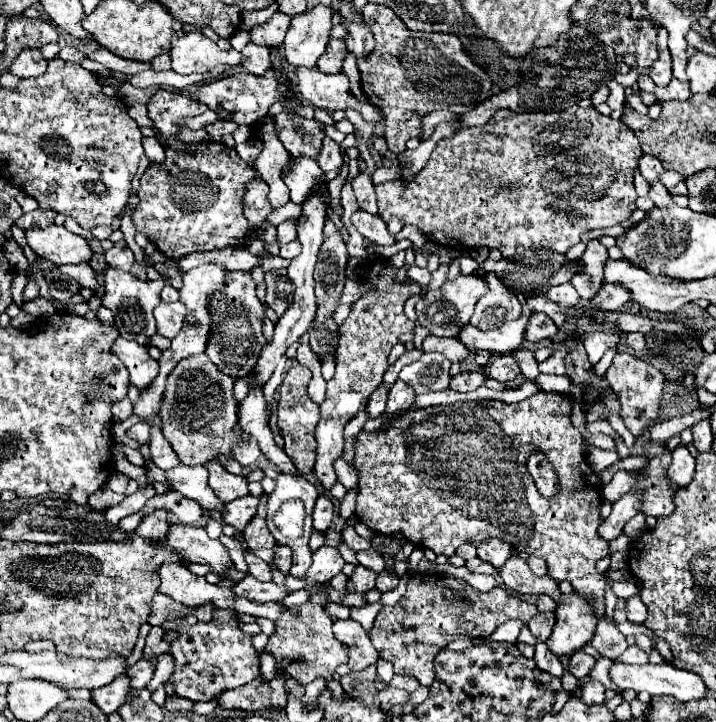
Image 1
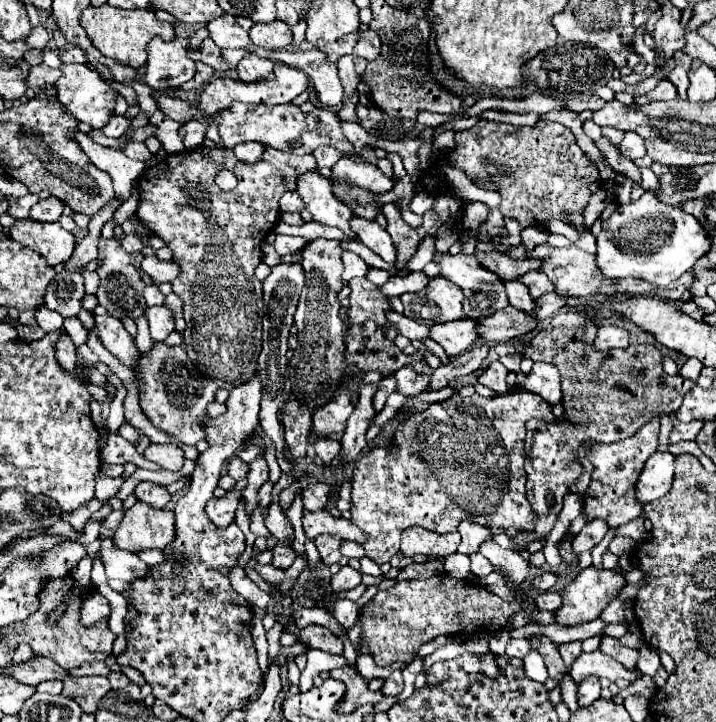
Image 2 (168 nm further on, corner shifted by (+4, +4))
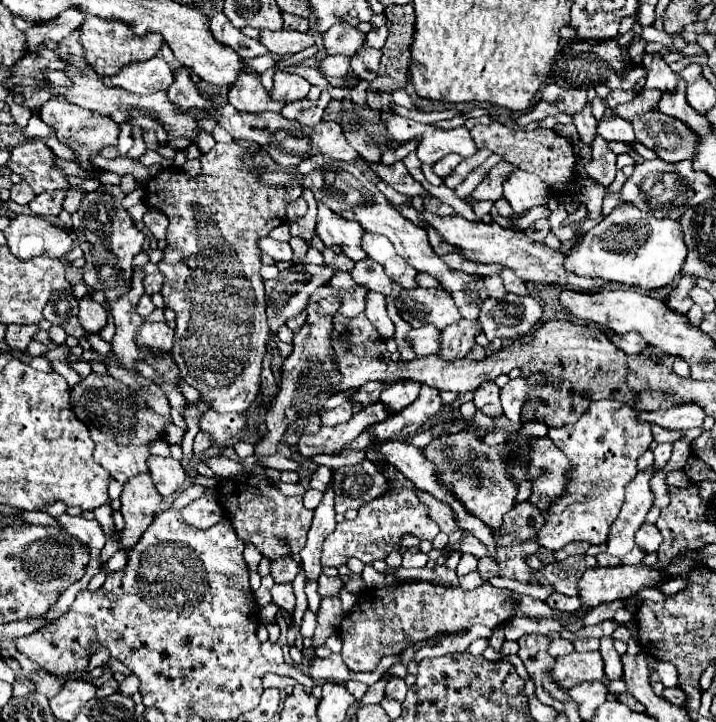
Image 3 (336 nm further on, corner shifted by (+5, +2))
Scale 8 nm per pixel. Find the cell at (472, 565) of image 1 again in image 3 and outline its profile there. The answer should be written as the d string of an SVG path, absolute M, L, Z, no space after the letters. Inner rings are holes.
M483 557L483 559L479 559L477 571L479 571L479 575L483 577L483 581L489 581L491 577L499 575L499 567L497 567L497 561L495 561L495 559L491 559L491 557Z

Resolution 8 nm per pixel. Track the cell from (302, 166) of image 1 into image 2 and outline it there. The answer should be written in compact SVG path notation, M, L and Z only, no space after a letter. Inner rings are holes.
M316 171L300 179L298 195L304 199L306 209L312 213L314 221L330 227L338 227L348 239L354 239L356 233L350 229L352 211L348 205L338 201L330 189L330 181L320 177Z

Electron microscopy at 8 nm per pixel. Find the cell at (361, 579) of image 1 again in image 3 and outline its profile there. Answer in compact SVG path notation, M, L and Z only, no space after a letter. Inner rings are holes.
M319 575L319 595L321 597L329 597L329 595L339 595L339 591L343 589L343 581L341 577L327 577L327 575Z

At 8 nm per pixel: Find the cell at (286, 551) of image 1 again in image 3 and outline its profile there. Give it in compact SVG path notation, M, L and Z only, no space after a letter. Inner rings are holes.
M287 557L287 559L275 559L275 563L271 563L271 575L273 575L273 579L277 583L293 581L297 573L299 573L299 565L291 557Z

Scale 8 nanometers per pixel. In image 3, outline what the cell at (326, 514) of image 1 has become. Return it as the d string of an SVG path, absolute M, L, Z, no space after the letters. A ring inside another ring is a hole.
M307 489L305 495L303 495L303 505L305 505L307 509L315 509L315 507L319 505L321 497L323 497L321 491L317 491L317 489Z

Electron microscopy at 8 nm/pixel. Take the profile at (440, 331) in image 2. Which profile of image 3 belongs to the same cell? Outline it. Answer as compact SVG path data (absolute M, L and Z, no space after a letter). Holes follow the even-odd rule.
M423 325L419 329L413 329L407 339L413 343L417 355L423 357L423 355L439 353L439 335L441 335L441 329L431 327L431 325Z

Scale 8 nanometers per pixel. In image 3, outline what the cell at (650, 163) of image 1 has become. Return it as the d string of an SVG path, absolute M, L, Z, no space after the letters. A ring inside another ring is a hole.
M617 115L603 117L597 125L597 133L607 141L619 141L619 143L627 143L627 145L635 143L635 133L633 133L631 123Z

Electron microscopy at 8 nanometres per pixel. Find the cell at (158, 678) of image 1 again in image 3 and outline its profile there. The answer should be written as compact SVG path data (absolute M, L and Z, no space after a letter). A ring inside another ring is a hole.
M129 675L129 677L125 677L125 679L121 681L119 693L123 693L123 695L133 695L133 693L139 691L139 685L141 685L139 677L137 677L137 675Z

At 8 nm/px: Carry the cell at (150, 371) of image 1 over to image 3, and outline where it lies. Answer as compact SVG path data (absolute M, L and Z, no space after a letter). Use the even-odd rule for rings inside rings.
M85 295L79 299L79 321L89 335L95 335L107 325L107 311Z

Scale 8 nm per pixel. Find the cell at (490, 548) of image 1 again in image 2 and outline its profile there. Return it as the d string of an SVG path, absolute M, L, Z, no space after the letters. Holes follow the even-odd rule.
M468 519L460 521L458 533L462 537L462 541L458 545L458 553L468 553L468 555L476 553L480 543L490 539L490 535L492 535L492 533L488 533L488 529L484 529L482 525L476 525L474 521L468 521Z

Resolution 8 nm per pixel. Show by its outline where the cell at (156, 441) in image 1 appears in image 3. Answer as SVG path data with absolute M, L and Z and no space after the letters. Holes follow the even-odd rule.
M151 455L147 459L147 465L149 465L149 471L151 471L155 487L163 497L175 495L175 491L185 481L185 471L183 471L181 463L177 459L173 459L173 457Z

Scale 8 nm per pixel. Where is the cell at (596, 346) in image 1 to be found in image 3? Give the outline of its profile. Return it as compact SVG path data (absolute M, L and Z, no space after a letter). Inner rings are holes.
M613 333L609 339L617 349L621 349L625 353L643 353L649 347L647 341L635 333L627 333L627 335L615 335Z

